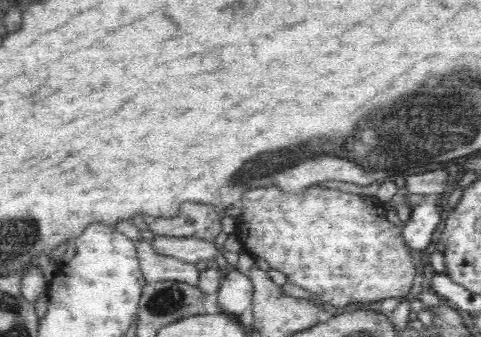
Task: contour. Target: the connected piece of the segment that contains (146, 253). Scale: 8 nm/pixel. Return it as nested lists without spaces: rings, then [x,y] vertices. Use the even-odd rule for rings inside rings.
[[[134,241],[140,269],[147,283],[179,281],[196,286],[200,271],[189,263],[165,255],[157,255],[150,242]]]

